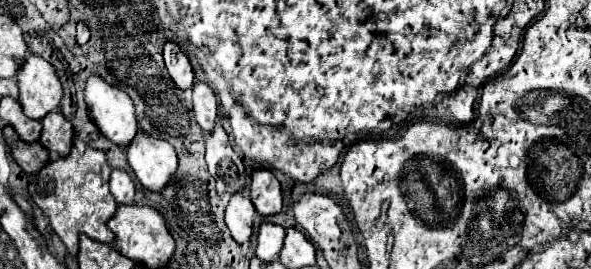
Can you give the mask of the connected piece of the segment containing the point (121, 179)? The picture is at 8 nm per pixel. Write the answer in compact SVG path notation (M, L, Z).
M125 170L111 172L111 194L119 204L133 204L135 200L135 184Z

